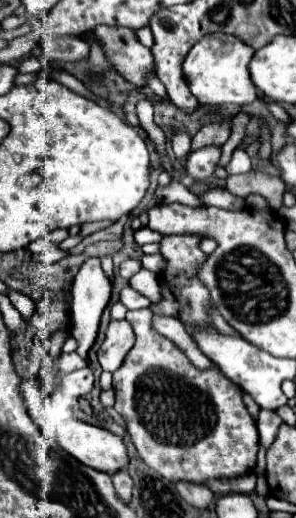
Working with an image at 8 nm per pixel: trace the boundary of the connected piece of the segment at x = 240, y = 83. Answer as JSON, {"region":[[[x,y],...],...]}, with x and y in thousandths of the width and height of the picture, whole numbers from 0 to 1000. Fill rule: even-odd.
{"region":[[[696,66],[682,69],[615,120],[622,151],[642,162],[642,178],[676,201],[797,201],[824,205],[865,193],[865,166],[838,147],[838,120],[858,93],[838,93],[818,77],[777,66]]]}

